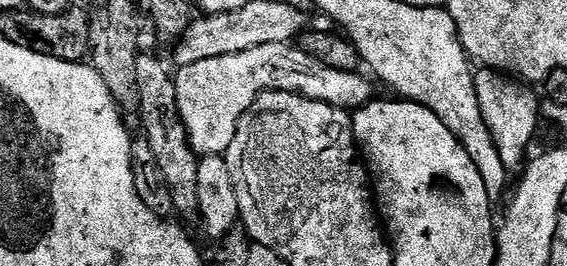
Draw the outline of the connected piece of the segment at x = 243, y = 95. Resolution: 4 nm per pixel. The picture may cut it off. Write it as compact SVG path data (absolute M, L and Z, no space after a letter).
M295 43L254 46L254 50L242 50L238 54L226 54L222 58L206 58L206 62L185 64L179 71L174 76L176 101L197 157L224 156L227 153L230 142L234 142L238 122L246 114L246 110L250 110L250 106L259 98L261 92L293 92L345 110L363 108L365 104L372 103L374 99L371 79L368 81L366 77L360 76L359 71L347 72L334 70L330 66L322 66L318 58L310 58L310 54L303 52Z

